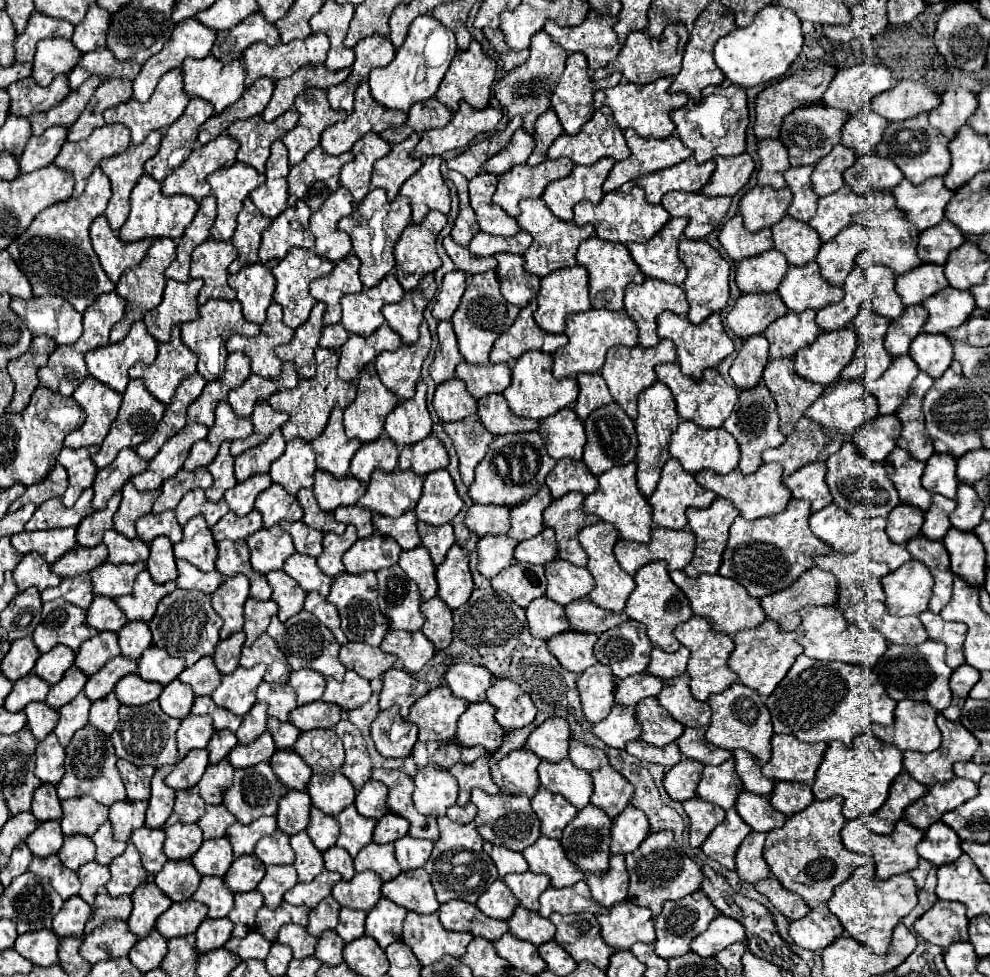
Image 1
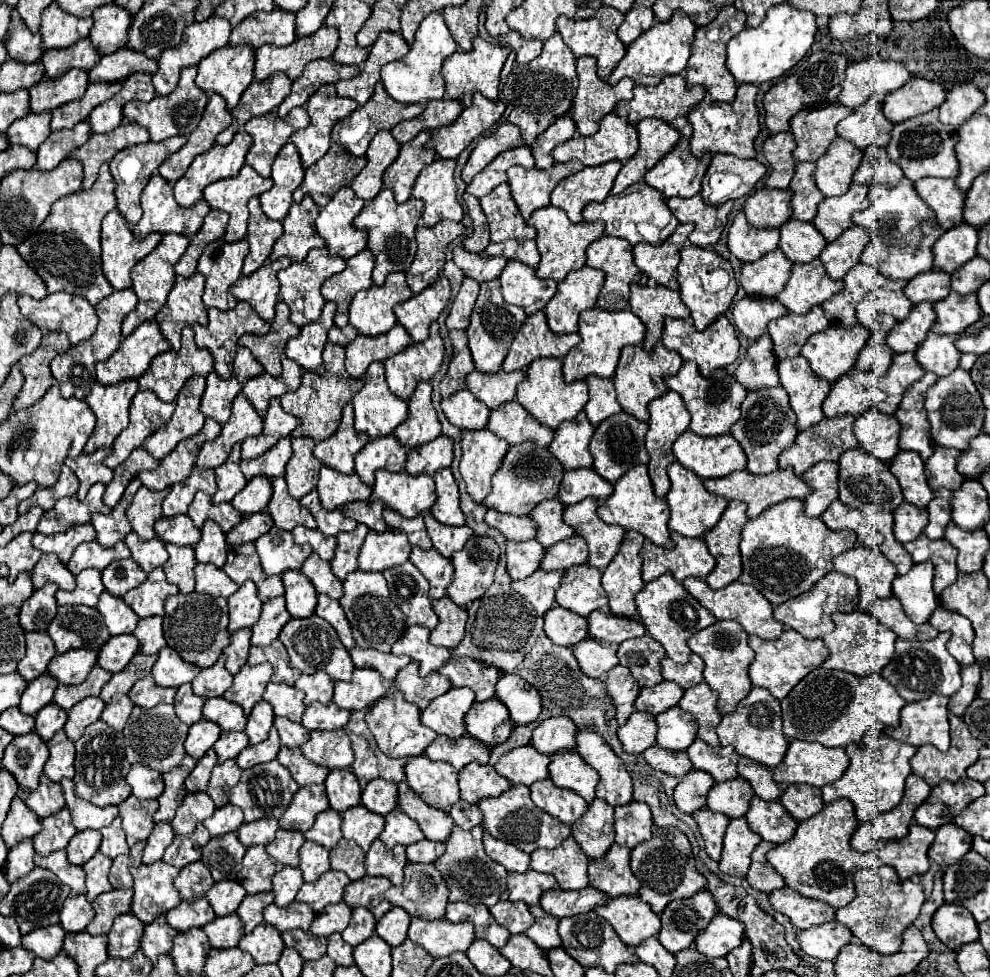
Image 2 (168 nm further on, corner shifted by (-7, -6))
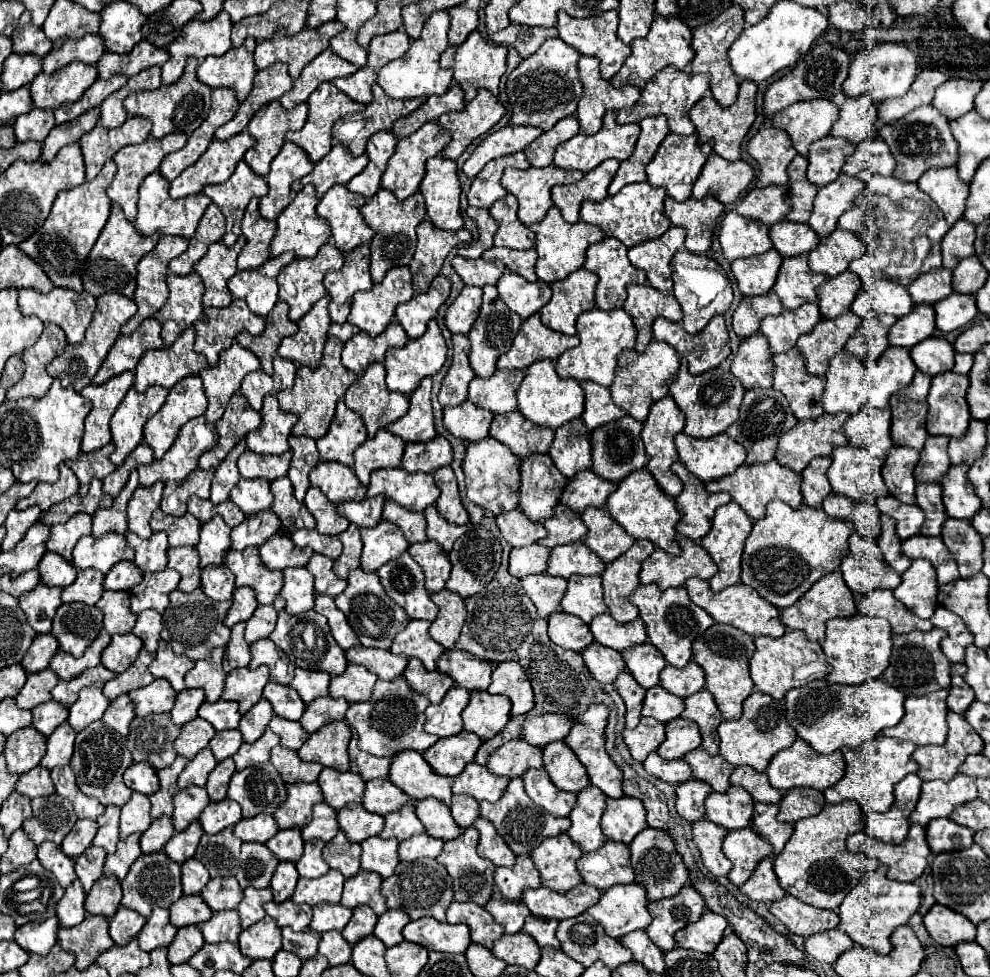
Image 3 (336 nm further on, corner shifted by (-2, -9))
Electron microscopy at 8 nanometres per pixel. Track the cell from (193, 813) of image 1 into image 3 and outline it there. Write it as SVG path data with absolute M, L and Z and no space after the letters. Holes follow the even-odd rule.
M186 787L174 795L174 827L176 831L184 831L192 821L200 817L200 813L210 803L210 797L204 787Z

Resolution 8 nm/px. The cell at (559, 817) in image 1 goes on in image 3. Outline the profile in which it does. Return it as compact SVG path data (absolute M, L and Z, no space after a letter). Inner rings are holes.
M544 769L526 771L522 781L524 781L524 789L526 789L528 797L536 805L544 807L550 815L554 815L554 817L568 817L570 811L574 809L576 793L566 793L566 791L558 789L548 779L548 773Z

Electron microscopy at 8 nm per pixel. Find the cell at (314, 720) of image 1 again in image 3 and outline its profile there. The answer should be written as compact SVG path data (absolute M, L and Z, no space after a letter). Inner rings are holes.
M322 697L322 699L316 699L314 703L310 703L306 707L300 723L308 733L314 733L332 719L344 719L346 709L348 709L348 703L344 699Z

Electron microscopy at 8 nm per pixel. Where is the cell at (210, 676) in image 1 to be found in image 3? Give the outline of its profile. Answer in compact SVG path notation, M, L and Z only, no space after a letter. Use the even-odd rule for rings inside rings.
M214 647L210 659L198 659L186 675L186 687L200 687L206 691L206 701L214 703L222 695L222 685L226 673L222 671L224 647Z

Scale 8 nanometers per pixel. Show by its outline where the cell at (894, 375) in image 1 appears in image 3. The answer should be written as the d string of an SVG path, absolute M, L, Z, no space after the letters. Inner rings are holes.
M888 347L880 359L868 367L868 373L872 377L868 405L886 409L890 397L902 387L910 385L916 365L910 359L910 351L906 347Z

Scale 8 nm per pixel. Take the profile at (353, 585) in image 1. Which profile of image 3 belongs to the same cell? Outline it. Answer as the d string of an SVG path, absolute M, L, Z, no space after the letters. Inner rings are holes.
M360 567L350 571L348 575L348 587L336 597L336 605L338 609L346 615L348 623L352 625L354 633L358 635L360 643L364 647L380 647L380 649L388 649L392 645L392 639L396 633L400 633L410 617L406 615L406 611L402 607L398 607L384 591L384 587L380 585L378 573L366 573Z

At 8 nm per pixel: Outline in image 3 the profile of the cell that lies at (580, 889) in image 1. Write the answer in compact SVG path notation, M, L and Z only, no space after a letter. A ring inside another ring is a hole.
M580 883L578 887L572 887L566 893L550 891L546 887L526 889L522 893L522 901L528 905L532 915L544 919L558 919L558 921L578 917L580 913L596 905L598 899L600 899L600 891L586 883Z

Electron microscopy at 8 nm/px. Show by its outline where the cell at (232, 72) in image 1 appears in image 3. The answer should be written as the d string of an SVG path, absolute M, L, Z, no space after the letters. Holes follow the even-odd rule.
M246 39L242 47L230 49L220 57L206 57L198 65L198 79L208 87L232 87L238 101L244 101L252 89L252 79L256 75L254 65L254 39Z

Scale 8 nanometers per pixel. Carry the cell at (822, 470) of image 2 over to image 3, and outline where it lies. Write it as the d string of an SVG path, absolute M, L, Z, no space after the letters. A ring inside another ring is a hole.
M818 457L808 463L802 471L802 497L808 507L820 507L822 499L832 491L826 471L830 467L830 457Z

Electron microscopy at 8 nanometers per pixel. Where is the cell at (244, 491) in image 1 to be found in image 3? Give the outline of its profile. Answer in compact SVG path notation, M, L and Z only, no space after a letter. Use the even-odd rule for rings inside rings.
M240 479L238 485L230 491L230 499L246 513L260 513L270 509L272 491L266 479Z

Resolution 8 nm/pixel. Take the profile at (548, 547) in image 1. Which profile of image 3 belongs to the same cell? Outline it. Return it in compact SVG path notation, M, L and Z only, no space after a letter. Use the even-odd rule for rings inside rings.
M576 541L552 549L546 573L568 579L572 575L602 575L604 567L606 565L594 551L590 551L582 541Z

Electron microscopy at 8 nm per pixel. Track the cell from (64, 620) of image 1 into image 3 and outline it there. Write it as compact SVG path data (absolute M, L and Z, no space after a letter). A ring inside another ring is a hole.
M62 603L54 617L52 633L60 641L60 649L80 657L84 649L102 631L102 611L86 603Z

